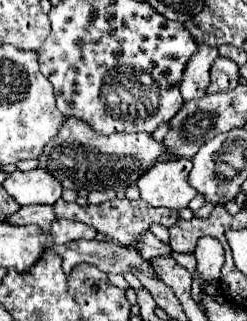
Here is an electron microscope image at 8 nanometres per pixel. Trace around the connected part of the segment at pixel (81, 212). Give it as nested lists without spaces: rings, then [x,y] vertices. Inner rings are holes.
[[[60,198],[54,204],[54,214],[56,214],[56,218],[84,222],[84,224],[96,228],[98,232],[114,238],[122,246],[134,246],[134,236],[138,236],[138,232],[142,232],[142,230],[148,230],[152,224],[162,224],[162,226],[170,228],[170,226],[174,226],[180,220],[178,212],[170,212],[168,208],[154,208],[154,206],[146,204],[144,200],[128,200],[128,198],[122,198],[122,200],[120,198],[114,198],[114,200],[102,202],[100,206],[88,204],[86,208],[84,206],[78,206],[76,202],[68,204],[68,202],[64,202]]]

